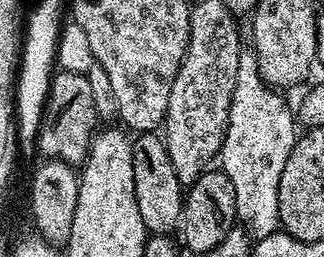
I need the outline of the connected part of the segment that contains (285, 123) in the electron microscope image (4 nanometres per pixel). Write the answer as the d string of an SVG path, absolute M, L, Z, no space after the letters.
M242 17L239 25L239 44L241 46L238 55L237 83L234 86L233 98L230 100L229 122L227 123L226 136L220 148L219 168L233 184L233 190L237 199L236 217L257 238L271 236L280 229L280 211L277 205L277 186L280 185L281 171L284 170L289 154L297 139L295 124L297 120L294 111L290 110L282 93L271 89L260 78L260 70L257 66L257 54L253 42L253 28L250 17Z

